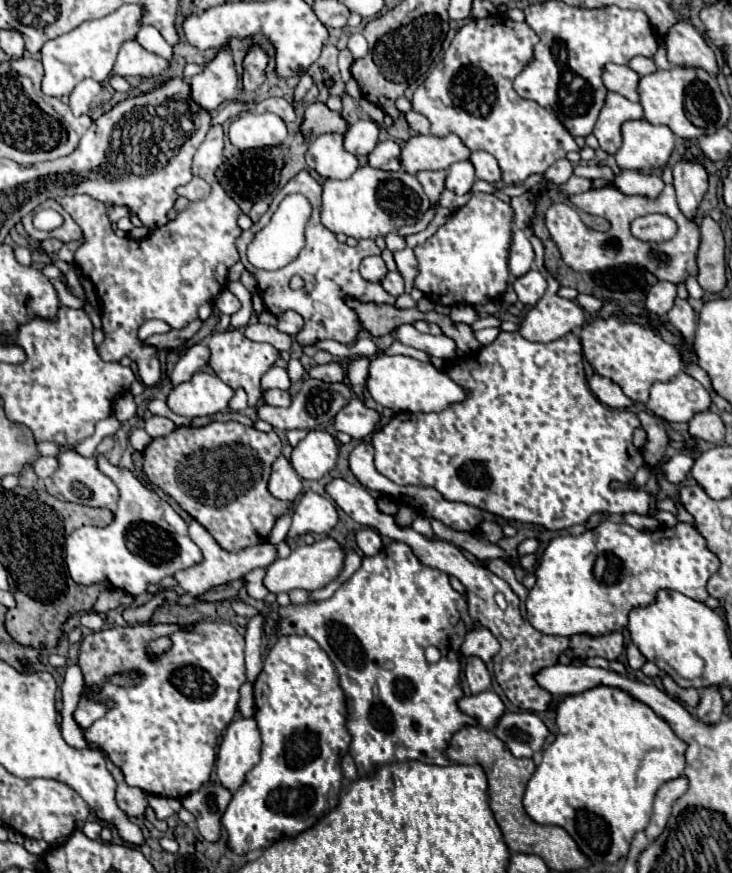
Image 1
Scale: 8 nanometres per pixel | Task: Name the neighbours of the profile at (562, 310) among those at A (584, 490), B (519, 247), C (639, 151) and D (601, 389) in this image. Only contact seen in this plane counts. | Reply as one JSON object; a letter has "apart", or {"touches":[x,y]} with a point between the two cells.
{"A":{"touches":[544,342]},"B":{"touches":[532,248]},"C":"apart","D":"apart"}

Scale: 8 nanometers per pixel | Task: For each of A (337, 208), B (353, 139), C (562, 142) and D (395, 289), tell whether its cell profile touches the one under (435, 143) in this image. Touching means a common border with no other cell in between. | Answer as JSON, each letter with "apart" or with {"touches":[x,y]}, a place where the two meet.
{"A":{"touches":[407,172]},"B":"apart","C":{"touches":[455,135]},"D":"apart"}

